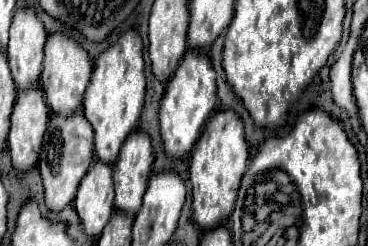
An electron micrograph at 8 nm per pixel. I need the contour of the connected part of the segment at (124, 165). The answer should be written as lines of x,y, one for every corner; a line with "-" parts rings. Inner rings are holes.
142,131
132,133
120,151
120,157
114,165
114,189
116,199
114,207
136,215
142,205
142,195
148,187
150,167
154,163
152,155
152,143
150,137

